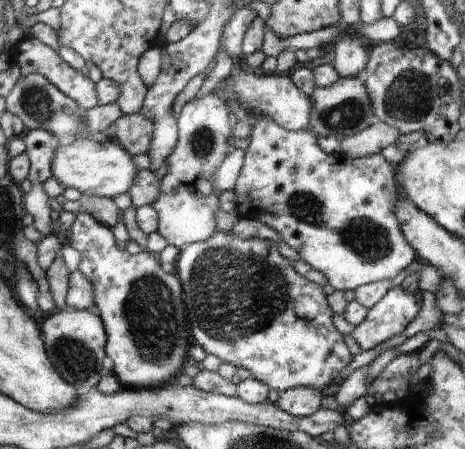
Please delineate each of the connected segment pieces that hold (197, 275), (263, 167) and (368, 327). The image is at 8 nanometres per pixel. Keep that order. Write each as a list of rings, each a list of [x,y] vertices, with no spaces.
[[[216,232],[204,242],[181,249],[174,263],[183,279],[184,306],[192,323],[196,344],[236,368],[246,368],[250,378],[263,382],[268,390],[285,391],[296,387],[322,391],[334,376],[350,364],[352,354],[334,328],[332,310],[319,284],[298,274],[290,260],[280,255],[272,239],[240,238],[229,232]]]
[[[259,117],[254,119],[250,133],[250,144],[248,144],[247,151],[244,156],[244,162],[238,176],[235,195],[236,195],[236,211],[239,218],[250,218],[265,224],[280,234],[281,241],[285,242],[300,254],[301,259],[311,266],[322,272],[328,280],[328,284],[334,290],[347,290],[358,289],[360,285],[371,282],[382,282],[382,280],[392,280],[402,270],[408,268],[413,260],[417,260],[418,253],[412,248],[411,243],[404,238],[402,227],[400,226],[399,219],[395,215],[396,198],[399,198],[399,185],[395,177],[395,165],[389,163],[384,159],[382,153],[370,154],[370,156],[358,157],[357,159],[348,159],[339,154],[326,154],[319,145],[319,137],[312,131],[300,130],[289,131],[281,127],[276,122],[272,122],[270,118]]]
[[[394,287],[369,309],[364,322],[355,326],[351,335],[361,350],[370,350],[396,334],[416,318],[422,308],[422,294],[419,290],[412,296],[402,288]]]

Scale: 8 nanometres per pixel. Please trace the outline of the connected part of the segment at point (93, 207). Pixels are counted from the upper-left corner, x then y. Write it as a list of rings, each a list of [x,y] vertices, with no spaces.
[[[81,194],[76,201],[66,200],[62,205],[64,211],[71,213],[87,212],[99,219],[104,226],[113,229],[118,224],[122,214],[116,203],[108,197],[88,196]]]

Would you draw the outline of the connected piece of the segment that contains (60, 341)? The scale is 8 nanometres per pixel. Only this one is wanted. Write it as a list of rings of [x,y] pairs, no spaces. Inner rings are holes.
[[[67,305],[66,308],[54,310],[42,326],[47,355],[52,366],[79,390],[79,394],[95,388],[100,380],[102,360],[107,353],[104,350],[107,348],[107,331],[103,319],[86,309],[78,310]]]

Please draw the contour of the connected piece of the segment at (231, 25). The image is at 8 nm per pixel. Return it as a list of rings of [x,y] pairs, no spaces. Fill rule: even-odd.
[[[242,8],[231,16],[224,28],[221,42],[223,50],[227,51],[230,58],[238,62],[238,56],[242,56],[242,44],[244,44],[244,32],[248,30],[251,23],[258,16],[257,11],[252,8]]]

